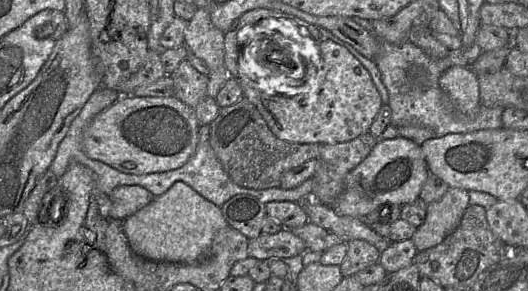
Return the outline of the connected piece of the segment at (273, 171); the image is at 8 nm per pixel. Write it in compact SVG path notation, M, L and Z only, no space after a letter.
M246 97L221 108L209 126L211 149L231 180L246 188L260 190L279 187L285 172L317 158L320 151L321 144L318 143L293 143L276 137L256 106Z

